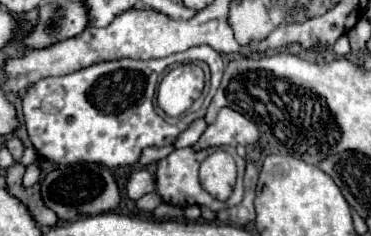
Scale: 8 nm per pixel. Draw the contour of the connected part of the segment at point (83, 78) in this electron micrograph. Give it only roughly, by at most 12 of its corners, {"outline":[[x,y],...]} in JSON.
{"outline":[[195,46],[111,60],[27,88],[23,116],[53,164],[131,166],[191,124],[155,108],[165,66],[223,58]]}

